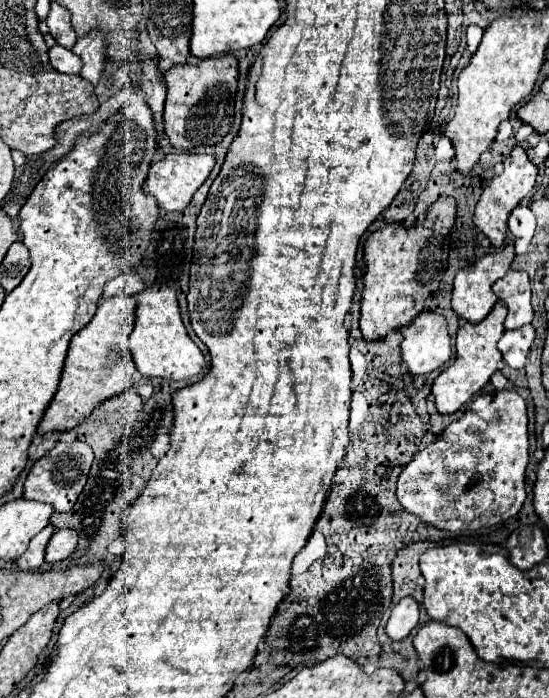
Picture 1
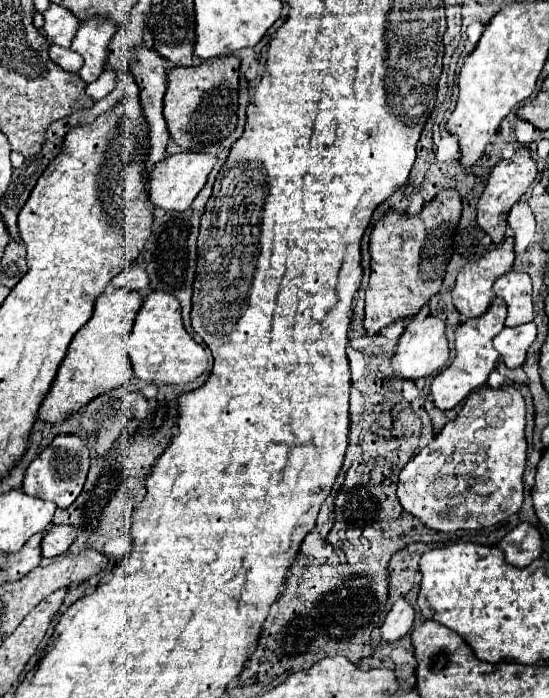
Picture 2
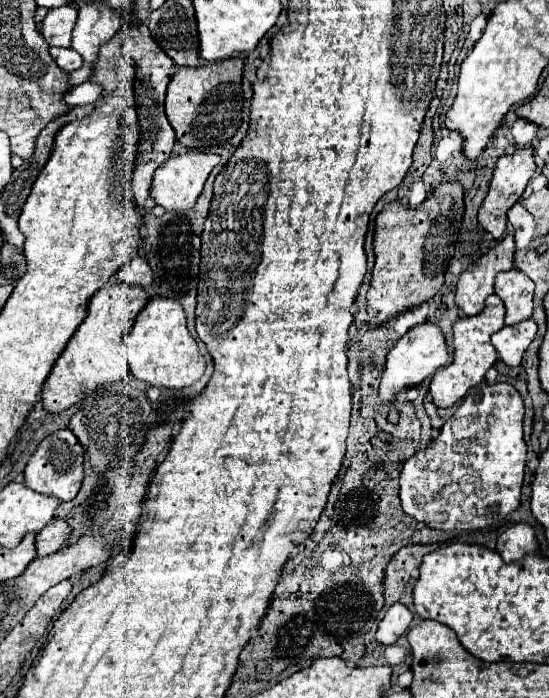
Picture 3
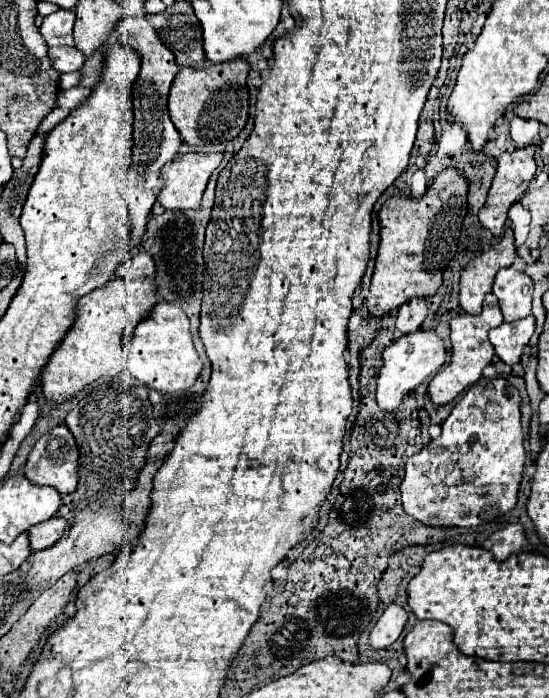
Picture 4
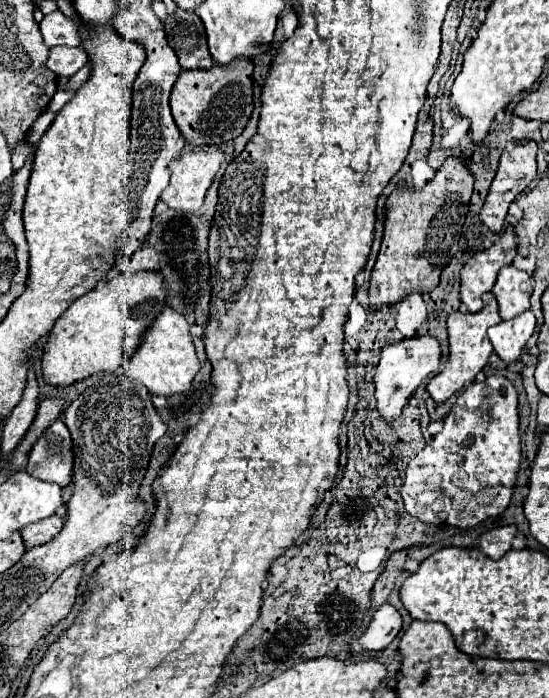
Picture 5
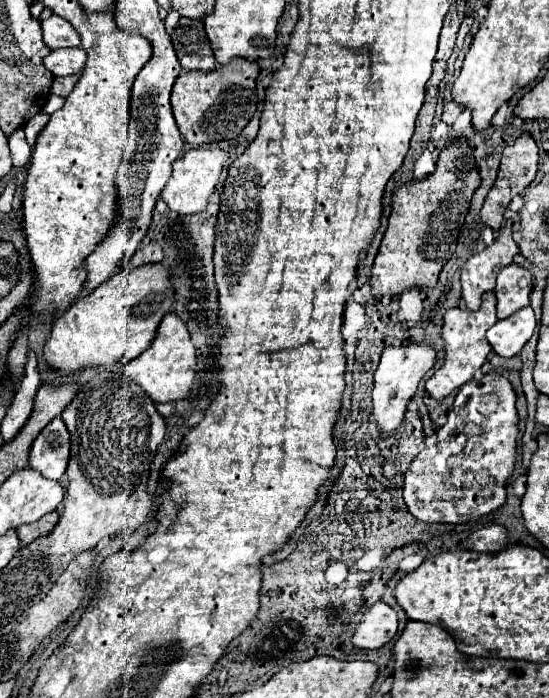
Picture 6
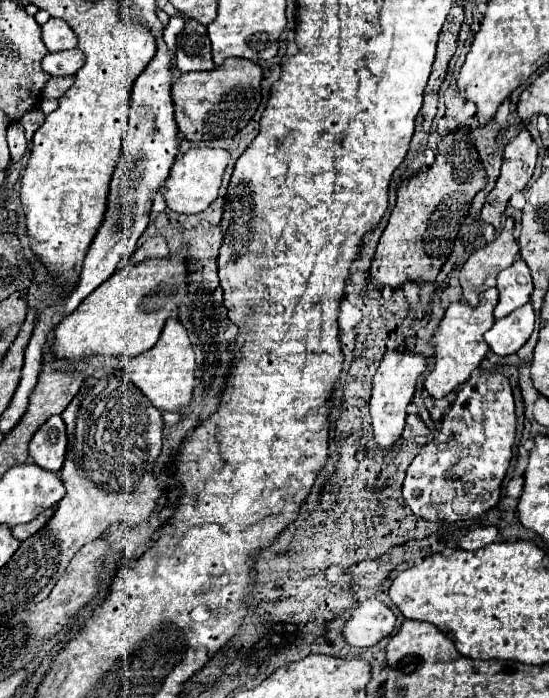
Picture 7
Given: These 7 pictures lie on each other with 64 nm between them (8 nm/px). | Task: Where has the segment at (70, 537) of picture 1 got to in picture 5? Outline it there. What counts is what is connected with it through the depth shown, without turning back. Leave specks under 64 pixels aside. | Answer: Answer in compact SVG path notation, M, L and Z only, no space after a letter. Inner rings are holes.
M50 516L44 518L42 522L34 522L30 526L26 526L22 530L22 538L26 542L26 548L34 548L34 546L42 546L46 542L50 542L64 526L64 518L62 516Z

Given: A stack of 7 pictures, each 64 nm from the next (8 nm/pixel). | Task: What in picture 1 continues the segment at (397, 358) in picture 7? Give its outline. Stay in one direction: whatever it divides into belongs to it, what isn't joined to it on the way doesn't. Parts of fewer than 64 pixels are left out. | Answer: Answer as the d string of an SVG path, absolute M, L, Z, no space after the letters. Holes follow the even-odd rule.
M426 310L400 332L404 334L402 360L412 376L430 374L450 360L450 334L444 316Z

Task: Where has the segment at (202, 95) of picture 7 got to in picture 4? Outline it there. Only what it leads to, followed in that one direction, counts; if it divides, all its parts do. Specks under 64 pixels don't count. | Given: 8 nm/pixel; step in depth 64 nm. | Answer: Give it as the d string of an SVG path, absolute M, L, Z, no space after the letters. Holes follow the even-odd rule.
M236 58L222 64L210 64L206 68L180 68L170 94L168 112L182 140L190 146L220 144L236 138L248 118L248 62Z

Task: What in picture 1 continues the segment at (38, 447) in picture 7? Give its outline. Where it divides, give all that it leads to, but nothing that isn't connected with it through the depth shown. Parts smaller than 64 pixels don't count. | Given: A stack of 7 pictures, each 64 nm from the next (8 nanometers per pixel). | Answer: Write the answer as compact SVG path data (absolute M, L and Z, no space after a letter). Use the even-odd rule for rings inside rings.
M76 440L70 446L58 442L56 448L50 452L50 456L40 458L30 468L30 474L24 482L24 498L36 500L36 502L46 502L54 508L54 512L68 512L76 504L76 498L80 496L80 492L86 484L92 460L94 460L92 448L86 442Z

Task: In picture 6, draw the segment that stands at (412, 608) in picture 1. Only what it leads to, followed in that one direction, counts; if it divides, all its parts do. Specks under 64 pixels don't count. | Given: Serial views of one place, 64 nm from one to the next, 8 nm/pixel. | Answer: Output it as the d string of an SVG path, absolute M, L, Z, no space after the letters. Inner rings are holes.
M376 602L364 614L362 622L356 628L352 644L358 648L376 650L388 644L398 632L398 614L384 602Z

